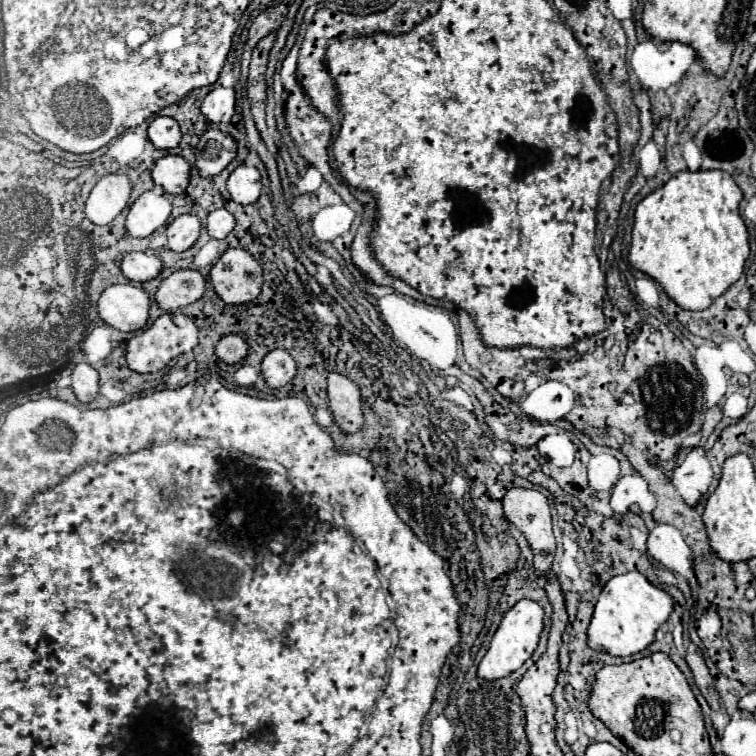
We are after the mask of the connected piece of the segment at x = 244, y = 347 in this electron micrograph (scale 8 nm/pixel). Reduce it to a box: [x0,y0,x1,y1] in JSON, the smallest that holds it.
[216,334,250,364]

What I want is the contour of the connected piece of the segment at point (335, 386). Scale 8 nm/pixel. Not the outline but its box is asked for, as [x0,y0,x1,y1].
[328,372,362,432]

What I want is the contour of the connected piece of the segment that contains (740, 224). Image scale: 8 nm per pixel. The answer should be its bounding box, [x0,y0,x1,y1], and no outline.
[630,170,750,310]

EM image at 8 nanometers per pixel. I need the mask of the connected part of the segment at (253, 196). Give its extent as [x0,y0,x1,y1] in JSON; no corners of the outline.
[228,164,262,206]

